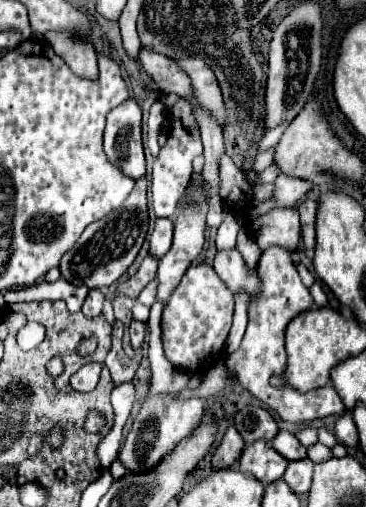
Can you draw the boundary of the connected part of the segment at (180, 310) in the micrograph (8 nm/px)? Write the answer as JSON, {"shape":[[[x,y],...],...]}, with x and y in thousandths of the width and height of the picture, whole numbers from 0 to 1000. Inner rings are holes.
{"shape":[[[566,521],[516,525],[489,564],[462,584],[440,623],[440,667],[451,702],[478,726],[571,726],[587,714],[582,690],[609,690],[637,631],[637,580]]]}

